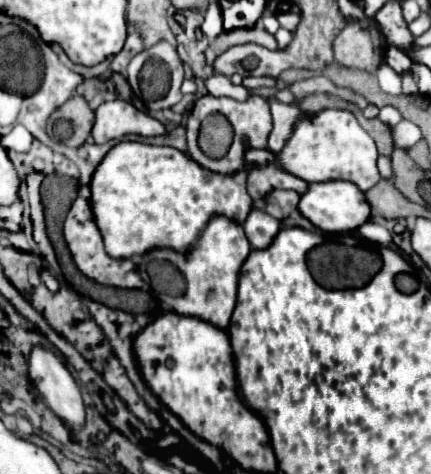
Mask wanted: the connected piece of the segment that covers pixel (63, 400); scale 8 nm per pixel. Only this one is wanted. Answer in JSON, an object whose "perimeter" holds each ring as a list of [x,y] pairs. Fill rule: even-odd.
{"perimeter":[[[34,346],[30,352],[28,366],[30,366],[30,380],[34,382],[36,390],[40,392],[40,396],[44,398],[48,408],[58,418],[62,418],[66,426],[70,426],[70,428],[82,426],[84,424],[84,402],[80,396],[80,388],[78,388],[76,380],[72,378],[72,374],[68,372],[68,368],[62,364],[62,360],[54,352],[50,352],[42,346]]]}

